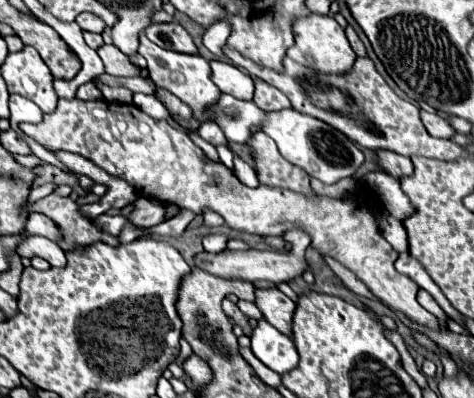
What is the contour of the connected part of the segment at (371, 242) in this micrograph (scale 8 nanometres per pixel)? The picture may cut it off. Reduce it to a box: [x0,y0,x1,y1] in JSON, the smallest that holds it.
[19,98,441,330]

